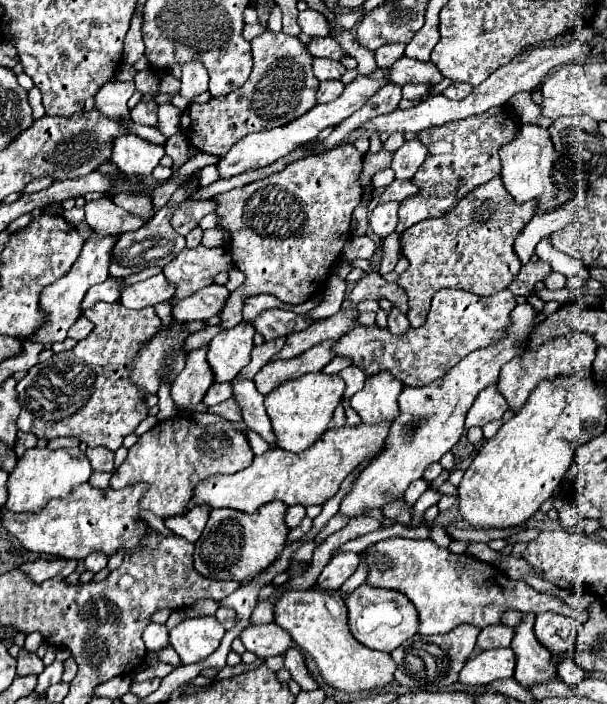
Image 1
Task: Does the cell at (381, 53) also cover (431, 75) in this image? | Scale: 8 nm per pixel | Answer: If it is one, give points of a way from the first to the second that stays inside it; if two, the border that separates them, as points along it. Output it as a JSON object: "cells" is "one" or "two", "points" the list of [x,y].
{"cells":"two","points":[[387,69],[389,69],[390,66],[393,66],[394,62],[397,62],[400,58],[403,58],[405,55]]}

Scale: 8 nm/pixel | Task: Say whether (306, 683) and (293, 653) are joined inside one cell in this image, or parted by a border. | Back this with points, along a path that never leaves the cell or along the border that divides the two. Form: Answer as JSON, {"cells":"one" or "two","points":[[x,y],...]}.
{"cells":"one","points":[[300,668]]}

